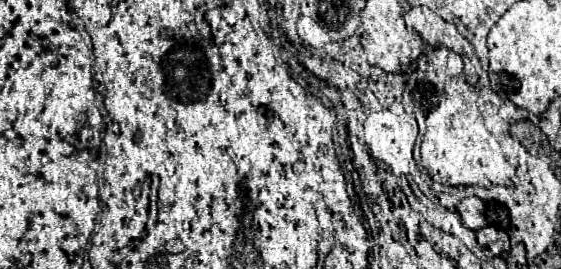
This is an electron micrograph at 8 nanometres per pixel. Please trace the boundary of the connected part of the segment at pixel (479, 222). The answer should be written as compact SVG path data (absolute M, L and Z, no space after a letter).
M464 197L458 207L456 207L458 215L462 217L462 223L474 231L478 231L484 225L484 203L476 197Z

